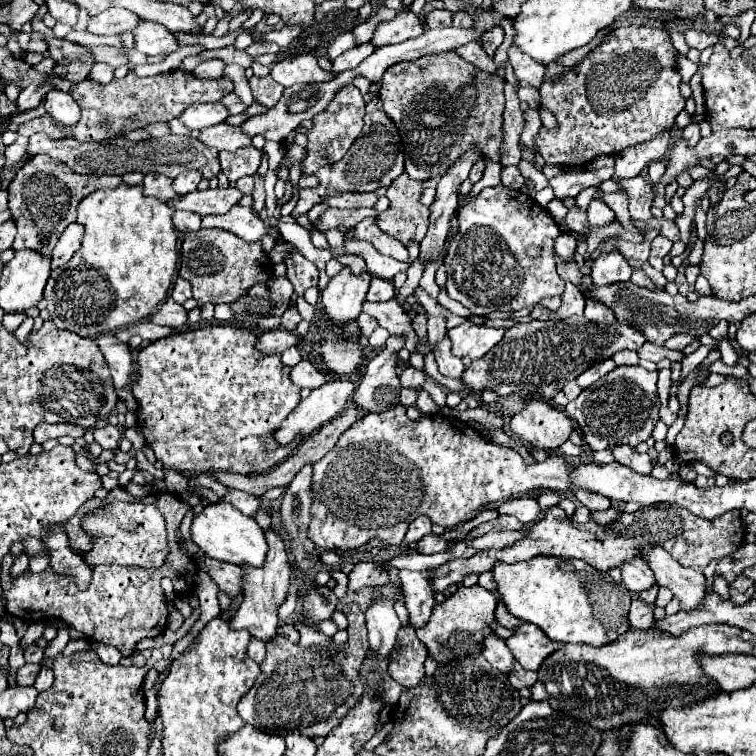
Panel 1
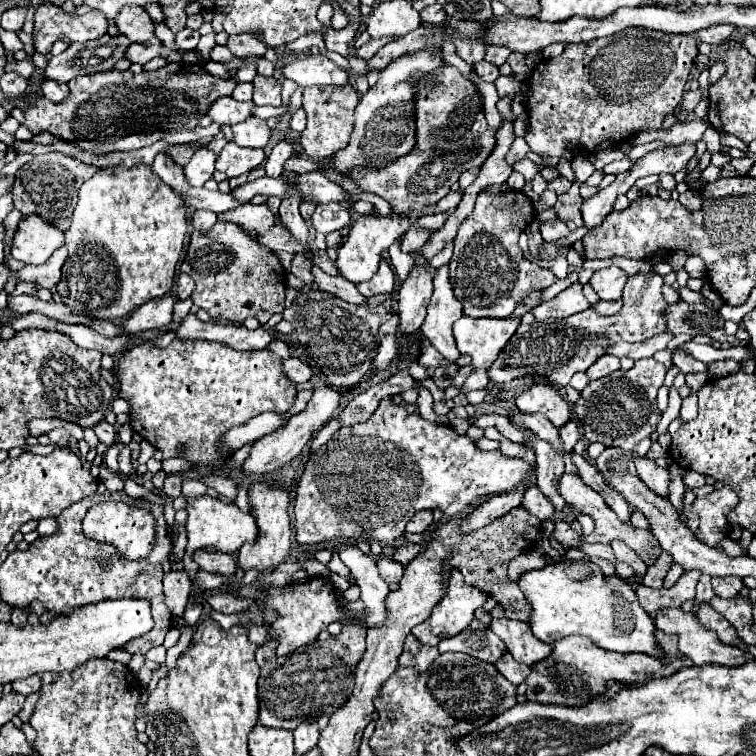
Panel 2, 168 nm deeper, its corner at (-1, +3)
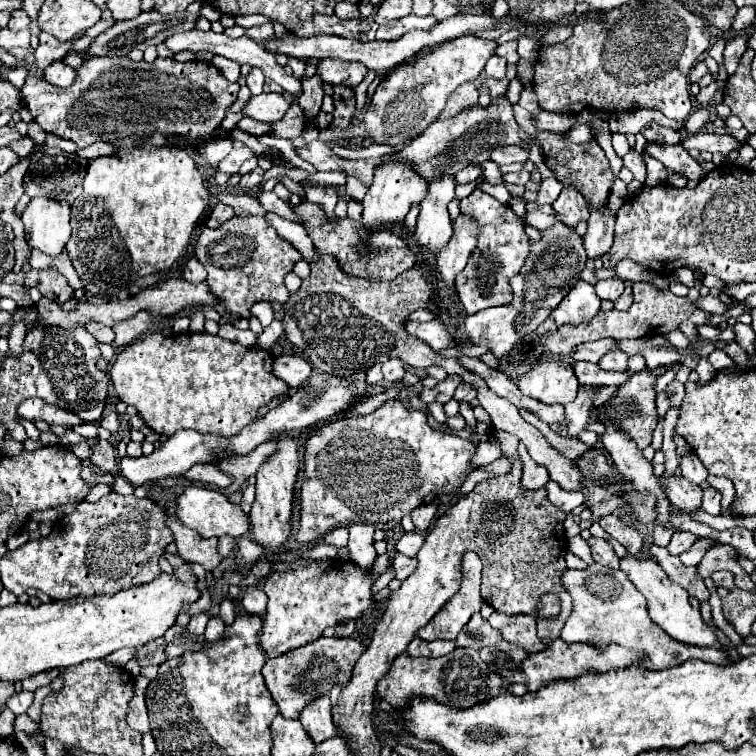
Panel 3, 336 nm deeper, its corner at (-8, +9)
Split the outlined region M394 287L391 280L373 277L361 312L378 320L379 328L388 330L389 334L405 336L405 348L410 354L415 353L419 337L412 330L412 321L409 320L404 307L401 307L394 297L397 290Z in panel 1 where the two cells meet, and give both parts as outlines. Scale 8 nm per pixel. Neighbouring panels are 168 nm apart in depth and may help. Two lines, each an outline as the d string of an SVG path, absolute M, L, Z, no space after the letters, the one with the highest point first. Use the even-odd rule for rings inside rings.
M373 277L371 285L367 291L367 300L372 302L384 302L388 299L395 298L394 294L397 289L394 288L393 282L381 277Z
M396 298L388 299L384 302L363 301L362 313L367 313L370 317L378 320L379 328L388 330L391 335L405 336L405 348L411 353L416 352L416 346L419 345L419 337L412 330L411 320L399 305Z

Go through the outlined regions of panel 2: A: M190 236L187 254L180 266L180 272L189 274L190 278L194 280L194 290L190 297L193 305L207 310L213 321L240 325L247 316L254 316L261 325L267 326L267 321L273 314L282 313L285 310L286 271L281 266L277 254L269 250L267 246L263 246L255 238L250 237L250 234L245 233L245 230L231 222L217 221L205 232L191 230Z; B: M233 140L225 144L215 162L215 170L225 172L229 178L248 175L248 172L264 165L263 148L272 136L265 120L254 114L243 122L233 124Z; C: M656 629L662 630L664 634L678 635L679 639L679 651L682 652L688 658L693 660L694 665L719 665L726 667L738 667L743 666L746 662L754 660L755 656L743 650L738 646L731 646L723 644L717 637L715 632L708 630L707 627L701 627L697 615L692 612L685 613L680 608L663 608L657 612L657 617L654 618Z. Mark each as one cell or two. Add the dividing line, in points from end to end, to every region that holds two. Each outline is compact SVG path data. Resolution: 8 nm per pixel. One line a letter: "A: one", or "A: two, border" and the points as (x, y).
A: one
B: two, border (232, 140), (238, 146), (259, 147), (261, 149)
C: one

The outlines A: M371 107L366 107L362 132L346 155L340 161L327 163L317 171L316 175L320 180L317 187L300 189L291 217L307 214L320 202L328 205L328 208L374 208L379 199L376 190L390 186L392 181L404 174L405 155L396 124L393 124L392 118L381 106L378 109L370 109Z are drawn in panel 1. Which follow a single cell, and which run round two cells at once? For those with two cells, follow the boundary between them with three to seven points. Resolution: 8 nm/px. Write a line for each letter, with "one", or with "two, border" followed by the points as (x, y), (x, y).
A: two, border (374, 192), (347, 191), (328, 195), (323, 201)

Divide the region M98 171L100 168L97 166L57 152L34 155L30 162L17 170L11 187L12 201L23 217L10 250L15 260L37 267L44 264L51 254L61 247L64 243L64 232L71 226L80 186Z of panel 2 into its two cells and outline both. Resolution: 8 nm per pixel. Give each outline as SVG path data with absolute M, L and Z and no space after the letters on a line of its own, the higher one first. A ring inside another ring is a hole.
M51 152L34 157L21 166L14 175L14 184L11 187L14 207L23 217L36 215L55 226L61 233L67 232L71 226L71 217L77 206L80 186L98 173L100 168L91 166L57 152Z
M29 215L21 218L10 251L15 260L37 267L44 264L63 243L61 230L50 226L41 217Z

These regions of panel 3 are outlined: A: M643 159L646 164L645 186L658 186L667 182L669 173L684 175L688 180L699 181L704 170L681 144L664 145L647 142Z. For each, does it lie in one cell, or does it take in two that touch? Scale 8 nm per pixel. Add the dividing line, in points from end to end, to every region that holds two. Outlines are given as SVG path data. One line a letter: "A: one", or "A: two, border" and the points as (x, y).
A: two, border (646, 152), (657, 159), (669, 172)

